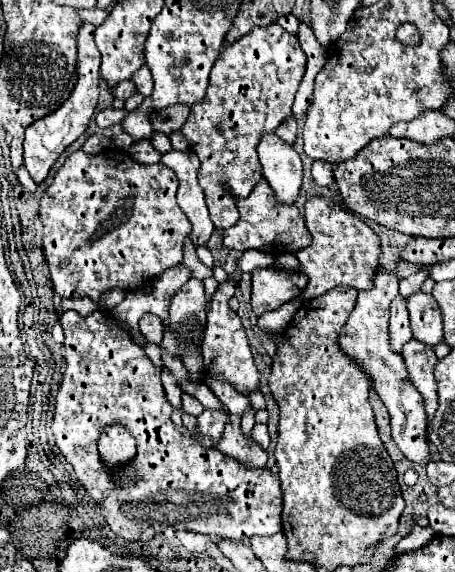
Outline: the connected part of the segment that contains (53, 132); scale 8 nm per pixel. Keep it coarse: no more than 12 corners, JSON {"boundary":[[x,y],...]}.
{"boundary":[[92,24],[78,32],[78,84],[26,128],[24,166],[36,184],[86,132],[100,84]]}

